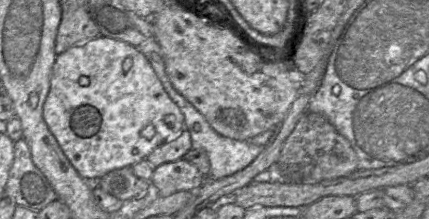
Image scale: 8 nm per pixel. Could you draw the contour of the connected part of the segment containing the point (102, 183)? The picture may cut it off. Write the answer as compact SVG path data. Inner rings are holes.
M132 167L109 172L98 181L98 186L124 203L145 198L152 191L151 183L137 177Z

